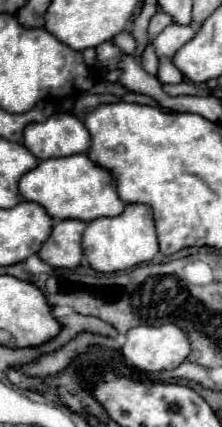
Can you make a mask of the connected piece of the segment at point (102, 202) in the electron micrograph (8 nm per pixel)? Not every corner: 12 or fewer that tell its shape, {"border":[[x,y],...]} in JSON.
{"border":[[88,154],[48,158],[22,176],[24,200],[54,220],[126,208]]}

